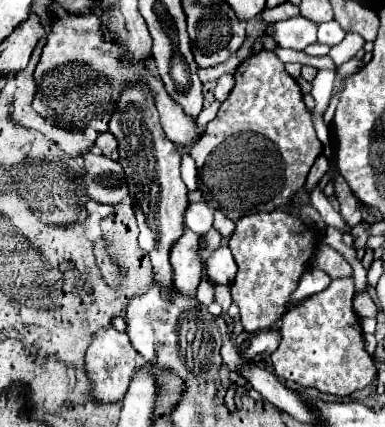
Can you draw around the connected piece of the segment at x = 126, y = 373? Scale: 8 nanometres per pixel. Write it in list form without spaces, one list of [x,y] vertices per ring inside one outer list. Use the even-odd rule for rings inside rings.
[[[114,327],[102,329],[98,331],[90,345],[88,345],[88,353],[86,353],[86,375],[90,379],[90,397],[98,403],[118,403],[124,399],[128,385],[130,385],[130,377],[138,365],[140,357],[136,353],[136,349],[132,347],[126,331],[116,331]]]

